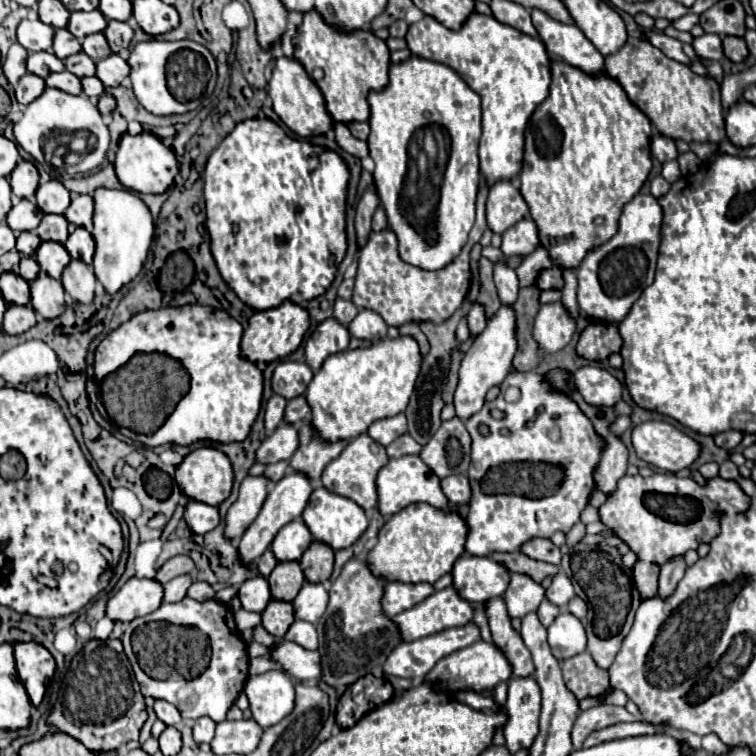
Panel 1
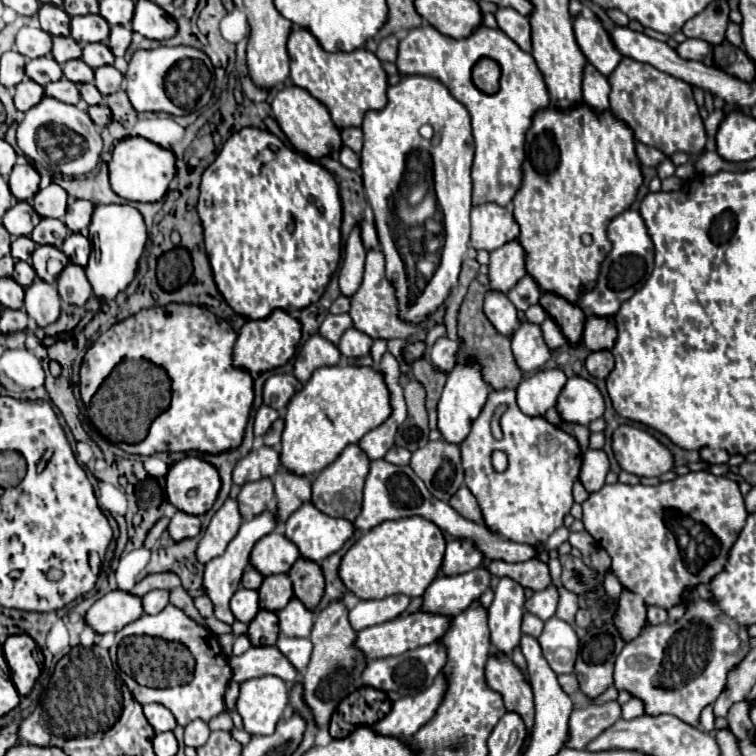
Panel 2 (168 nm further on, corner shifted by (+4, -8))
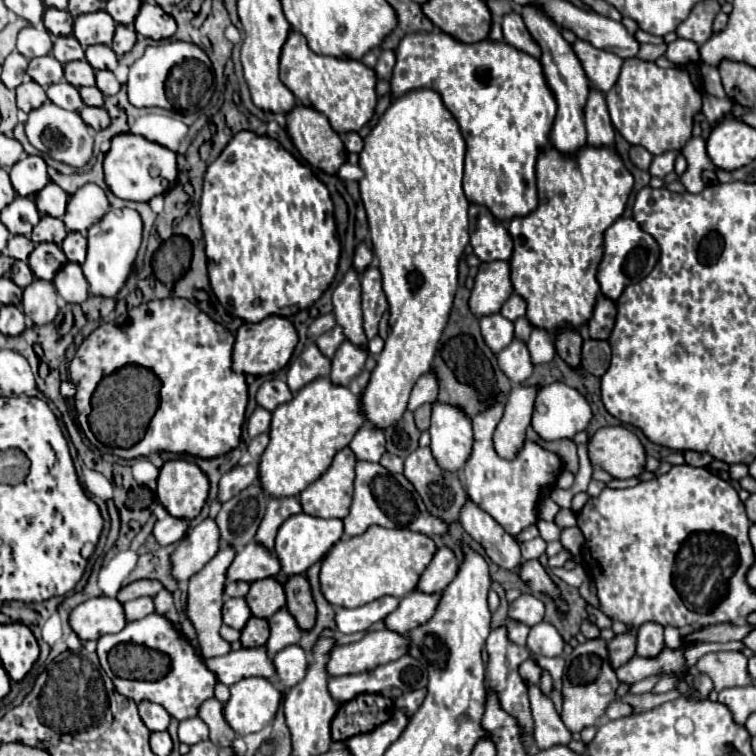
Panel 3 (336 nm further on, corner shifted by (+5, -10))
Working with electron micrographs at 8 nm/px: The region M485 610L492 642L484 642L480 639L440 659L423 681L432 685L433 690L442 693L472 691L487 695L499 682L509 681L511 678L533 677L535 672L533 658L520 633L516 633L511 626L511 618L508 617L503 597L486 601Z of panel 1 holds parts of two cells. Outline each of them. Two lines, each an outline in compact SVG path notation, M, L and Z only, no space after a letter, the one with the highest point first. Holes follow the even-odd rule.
M503 597L492 598L485 602L486 615L492 643L504 653L512 666L511 678L533 677L535 666L530 651L526 648L520 633L511 626Z
M478 640L444 656L440 659L431 672L424 678L423 682L432 685L432 689L442 693L456 693L456 692L478 692L478 694L490 694L499 682L509 681L511 679L512 666L504 653L495 646L494 643L484 642Z

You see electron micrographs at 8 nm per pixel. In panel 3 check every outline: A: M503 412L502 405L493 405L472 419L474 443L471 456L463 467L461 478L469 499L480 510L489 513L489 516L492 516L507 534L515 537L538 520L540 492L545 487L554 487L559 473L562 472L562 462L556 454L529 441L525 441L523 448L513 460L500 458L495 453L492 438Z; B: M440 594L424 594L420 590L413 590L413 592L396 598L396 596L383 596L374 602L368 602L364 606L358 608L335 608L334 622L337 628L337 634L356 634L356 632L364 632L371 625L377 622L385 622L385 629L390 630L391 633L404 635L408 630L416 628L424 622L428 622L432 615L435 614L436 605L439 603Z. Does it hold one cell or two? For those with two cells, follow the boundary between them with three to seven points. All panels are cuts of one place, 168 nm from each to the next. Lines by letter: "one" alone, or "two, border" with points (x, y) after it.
A: one
B: two, border (400, 598), (395, 608), (383, 620)

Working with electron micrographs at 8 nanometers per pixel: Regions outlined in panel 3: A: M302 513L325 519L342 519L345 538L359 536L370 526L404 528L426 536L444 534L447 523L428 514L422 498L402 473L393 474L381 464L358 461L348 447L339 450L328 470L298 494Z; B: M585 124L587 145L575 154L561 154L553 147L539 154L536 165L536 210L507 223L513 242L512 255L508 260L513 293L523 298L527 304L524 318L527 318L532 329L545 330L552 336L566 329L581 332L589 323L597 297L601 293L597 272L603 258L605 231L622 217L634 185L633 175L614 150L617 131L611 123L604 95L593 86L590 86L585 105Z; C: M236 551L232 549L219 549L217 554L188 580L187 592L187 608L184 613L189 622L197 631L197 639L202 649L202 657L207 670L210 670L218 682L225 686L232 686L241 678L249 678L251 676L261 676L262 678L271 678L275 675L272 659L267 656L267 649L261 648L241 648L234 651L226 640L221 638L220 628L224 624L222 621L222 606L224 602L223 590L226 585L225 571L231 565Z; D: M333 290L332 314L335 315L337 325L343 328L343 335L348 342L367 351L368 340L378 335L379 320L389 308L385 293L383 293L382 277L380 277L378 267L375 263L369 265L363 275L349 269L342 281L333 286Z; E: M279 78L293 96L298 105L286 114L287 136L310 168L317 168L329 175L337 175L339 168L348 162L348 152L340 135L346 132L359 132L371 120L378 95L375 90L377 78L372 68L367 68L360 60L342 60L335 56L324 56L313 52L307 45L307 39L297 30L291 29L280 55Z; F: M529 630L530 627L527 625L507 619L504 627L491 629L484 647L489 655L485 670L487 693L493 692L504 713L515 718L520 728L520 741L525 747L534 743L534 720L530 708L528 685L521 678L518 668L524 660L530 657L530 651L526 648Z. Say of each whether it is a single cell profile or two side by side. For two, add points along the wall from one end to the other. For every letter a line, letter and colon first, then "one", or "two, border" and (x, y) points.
A: two, border (358, 461), (354, 465), (352, 498), (347, 513), (342, 519)
B: two, border (586, 146), (600, 147), (607, 145), (613, 147)
C: two, border (231, 649), (221, 655), (203, 657)
D: two, border (360, 275), (362, 328), (368, 339)
E: two, border (298, 104), (301, 103), (320, 111), (328, 119), (329, 125), (339, 135)
F: two, border (505, 626), (506, 637), (517, 645), (525, 646)

